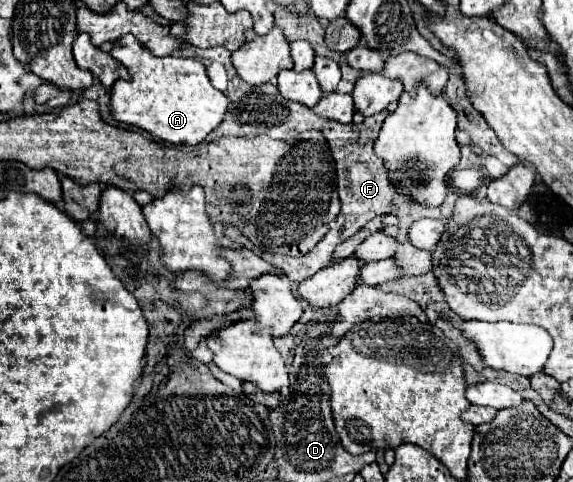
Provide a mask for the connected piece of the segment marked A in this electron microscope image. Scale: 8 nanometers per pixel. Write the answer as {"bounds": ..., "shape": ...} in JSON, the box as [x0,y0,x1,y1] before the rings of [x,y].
{"bounds":[110,35,228,145],"shape":[[[132,35],[115,41],[110,54],[116,50],[116,59],[130,71],[128,81],[116,81],[112,87],[112,115],[116,121],[136,125],[148,131],[152,137],[176,143],[176,145],[198,145],[204,137],[214,131],[228,111],[228,97],[212,87],[204,63],[186,57],[158,57]]]}

